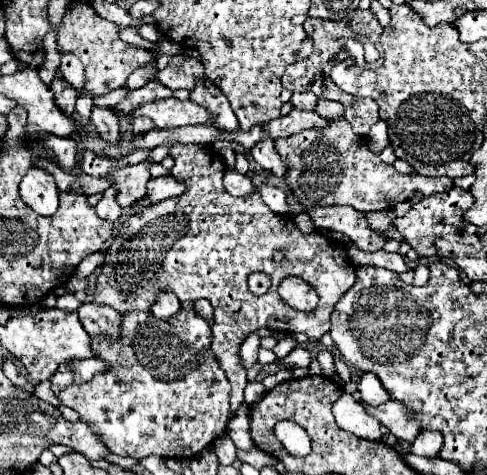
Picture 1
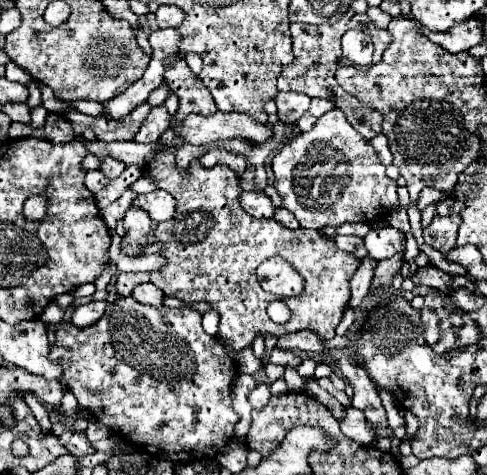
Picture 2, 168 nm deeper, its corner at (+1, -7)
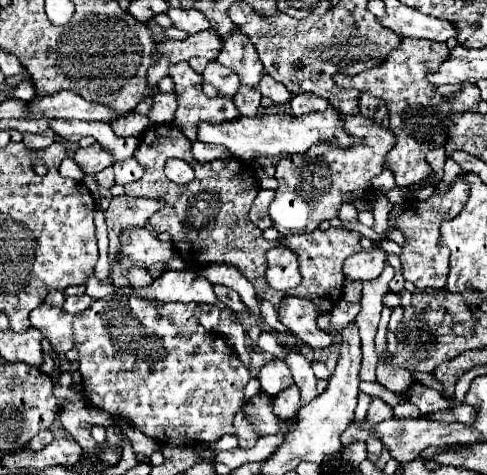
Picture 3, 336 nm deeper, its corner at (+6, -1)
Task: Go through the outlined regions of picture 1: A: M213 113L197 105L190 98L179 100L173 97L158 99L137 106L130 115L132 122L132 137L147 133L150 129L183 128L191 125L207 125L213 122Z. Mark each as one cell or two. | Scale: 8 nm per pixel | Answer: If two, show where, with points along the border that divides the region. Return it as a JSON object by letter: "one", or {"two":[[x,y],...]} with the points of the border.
{"A":{"two":[[131,119],[144,115],[152,121],[155,127]]}}

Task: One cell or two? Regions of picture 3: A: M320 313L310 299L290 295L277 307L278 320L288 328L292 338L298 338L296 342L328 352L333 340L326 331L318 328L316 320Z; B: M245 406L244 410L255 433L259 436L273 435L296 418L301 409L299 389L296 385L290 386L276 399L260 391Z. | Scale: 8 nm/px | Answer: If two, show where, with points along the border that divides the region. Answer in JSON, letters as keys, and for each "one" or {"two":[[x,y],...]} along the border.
{"A":"one","B":{"two":[[273,399],[271,411],[280,420],[287,420],[289,418],[292,420]]}}

